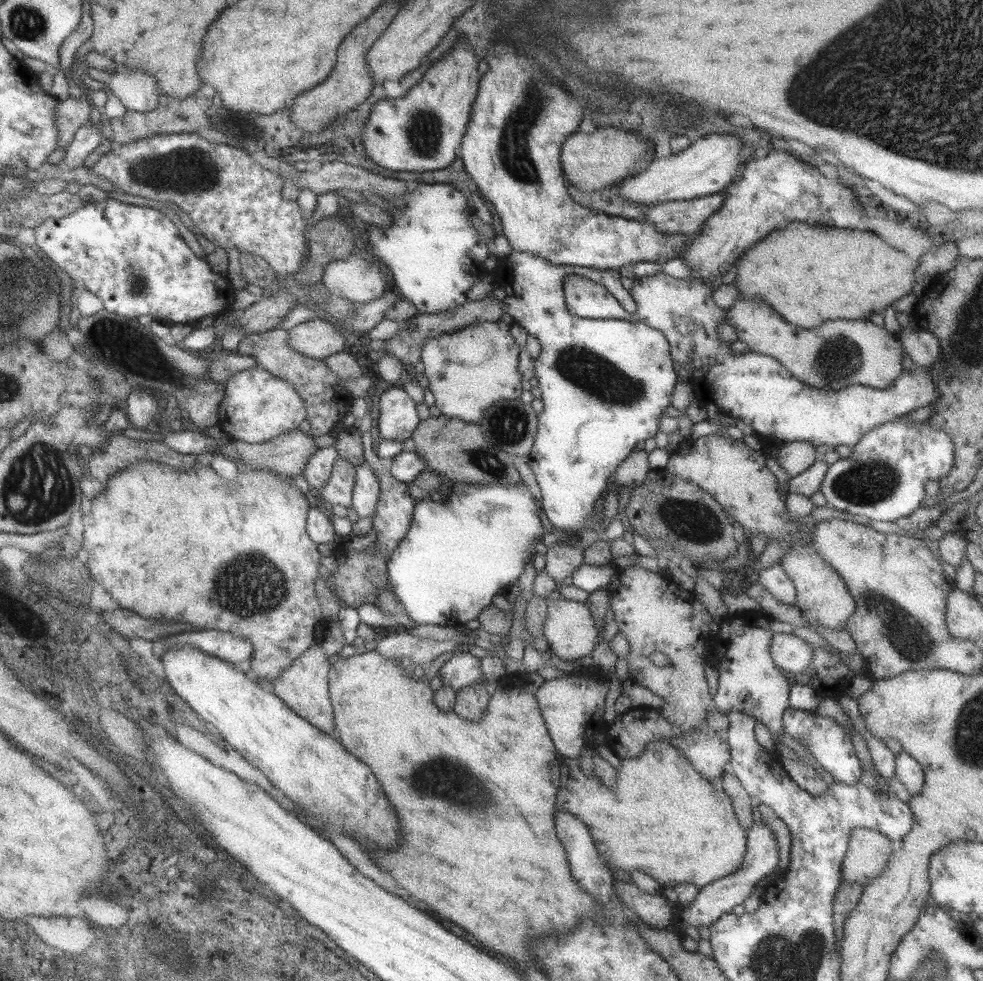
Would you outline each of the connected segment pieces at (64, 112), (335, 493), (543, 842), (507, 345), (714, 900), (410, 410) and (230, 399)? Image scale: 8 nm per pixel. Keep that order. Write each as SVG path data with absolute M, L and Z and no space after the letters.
M67 97L58 101L55 108L55 127L57 127L57 149L64 149L73 140L75 131L88 121L87 98Z
M338 458L333 463L329 480L319 488L323 502L330 505L351 506L352 488L354 485L356 466L351 462Z
M375 650L361 654L354 653L349 657L340 657L334 664L331 664L328 677L333 724L339 734L339 744L343 744L343 748L347 752L351 752L355 758L359 758L363 764L367 764L371 768L377 782L381 784L389 804L393 806L397 822L399 822L399 836L401 838L395 848L389 848L389 850L381 850L381 847L362 848L381 871L387 872L395 880L397 886L405 890L413 900L427 904L436 916L447 918L449 922L453 922L453 924L461 926L463 930L467 930L469 934L473 934L477 942L483 944L483 947L491 949L493 952L499 952L499 954L505 954L505 956L511 956L515 960L523 960L527 964L533 964L533 958L529 956L529 950L527 950L531 936L543 936L543 934L551 934L551 932L571 930L571 928L575 928L575 924L579 922L579 918L583 914L585 916L597 914L597 906L593 904L593 900L581 888L577 888L577 884L571 880L569 866L565 862L565 852L563 852L559 840L555 838L552 813L556 808L556 794L557 788L559 788L559 776L561 776L559 766L561 766L563 756L555 750L551 737L547 733L537 699L535 699L535 688L533 690L525 688L528 681L526 674L509 673L500 677L491 687L485 712L476 721L467 721L457 716L452 710L448 712L439 710L432 699L434 692L431 691L429 683L423 681L423 677L417 680L412 679L401 669L399 659L383 657Z
M481 321L477 325L469 325L463 328L443 333L429 338L421 347L421 364L423 373L429 383L429 392L435 398L434 406L439 409L441 415L458 417L470 424L479 423L485 410L497 400L519 399L522 392L521 380L523 373L519 368L521 348L513 341L509 334L510 325L503 321Z
M763 821L753 822L751 828L746 830L745 838L746 850L740 868L735 873L723 876L723 878L714 880L699 889L696 897L691 901L691 905L683 910L681 921L675 921L671 925L670 929L673 932L682 935L686 926L699 928L699 926L709 927L713 925L719 916L731 912L733 906L741 904L751 894L755 883L772 873L775 864L779 861L779 857L777 854L777 841L775 841L775 835L773 835L771 827L767 823L763 823Z
M391 387L385 390L378 401L377 430L380 438L394 442L409 440L420 424L415 405L401 388Z
M247 368L231 375L219 402L218 422L229 440L259 444L298 428L306 419L305 403L293 386L262 368Z

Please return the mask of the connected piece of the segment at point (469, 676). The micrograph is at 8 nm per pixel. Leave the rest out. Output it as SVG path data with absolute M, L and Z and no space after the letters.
M452 651L449 660L443 660L438 674L441 686L449 686L457 692L473 683L486 681L481 674L480 659L463 651Z

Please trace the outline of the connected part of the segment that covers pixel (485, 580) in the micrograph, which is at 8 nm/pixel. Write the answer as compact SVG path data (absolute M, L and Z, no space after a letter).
M453 481L452 493L449 496L445 496L445 500L432 501L428 497L416 500L413 506L409 529L403 539L397 543L397 547L391 551L389 560L386 561L388 584L393 588L393 592L395 592L395 596L397 596L404 613L417 625L437 624L437 626L442 627L464 626L469 620L477 618L485 607L491 605L493 594L499 594L509 583L517 581L519 574L523 572L525 563L533 560L535 554L535 550L533 549L534 540L542 540L542 538L543 528L539 520L535 497L532 496L522 481L519 484L511 484L511 486L501 486L501 484L467 484L465 482L457 483Z

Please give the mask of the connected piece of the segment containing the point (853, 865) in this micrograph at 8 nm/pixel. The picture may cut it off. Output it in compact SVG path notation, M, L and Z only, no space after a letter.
M853 828L841 863L841 883L855 883L864 889L871 879L882 874L887 857L891 856L891 841L879 831L868 828Z

